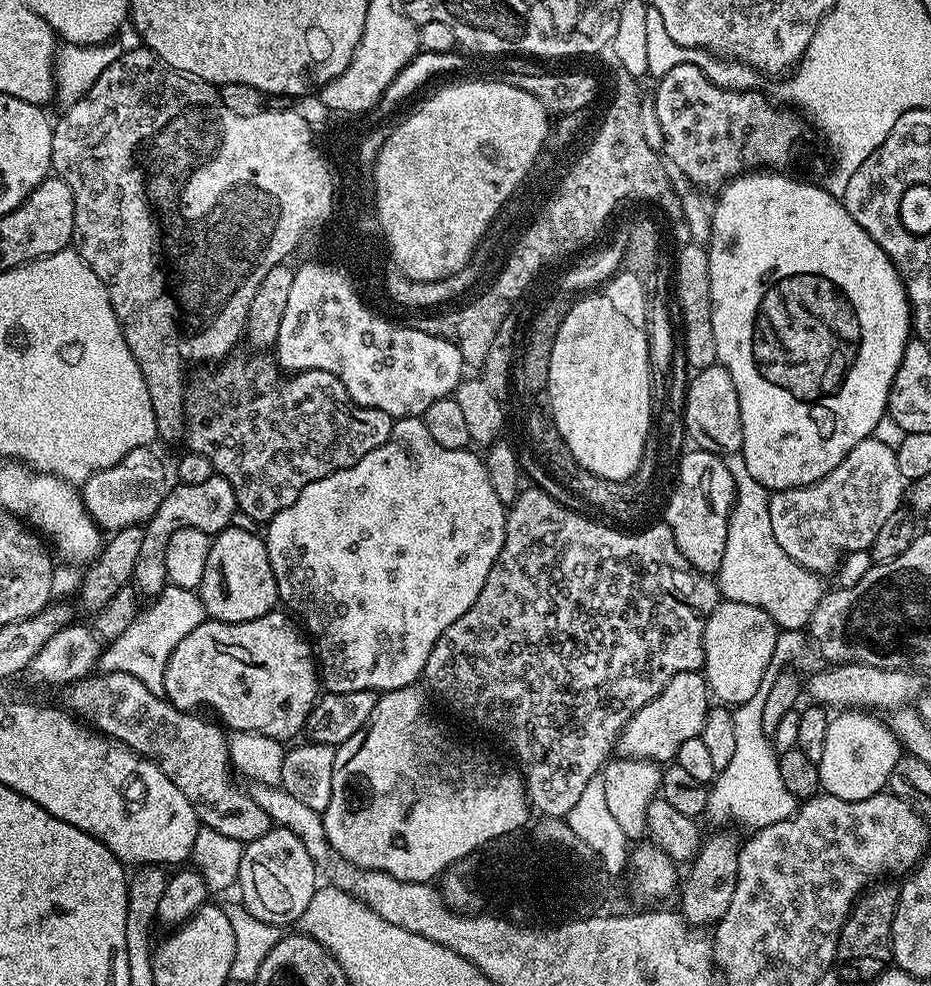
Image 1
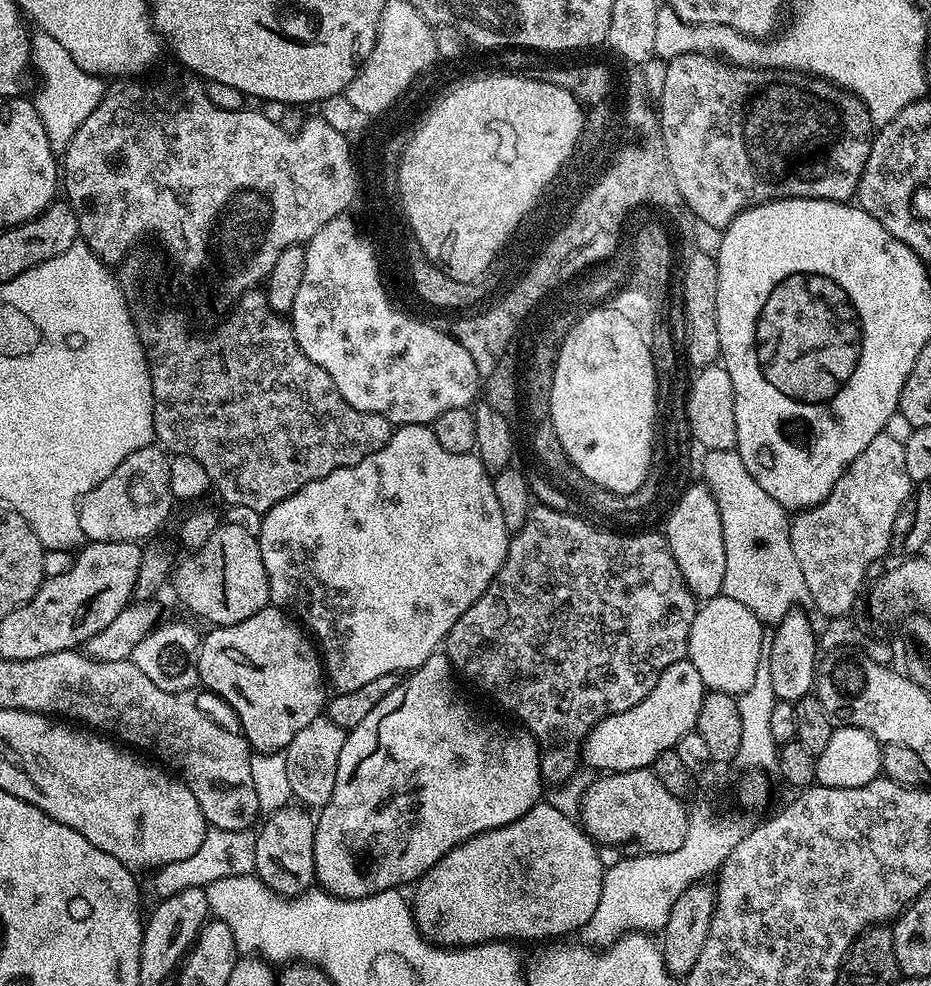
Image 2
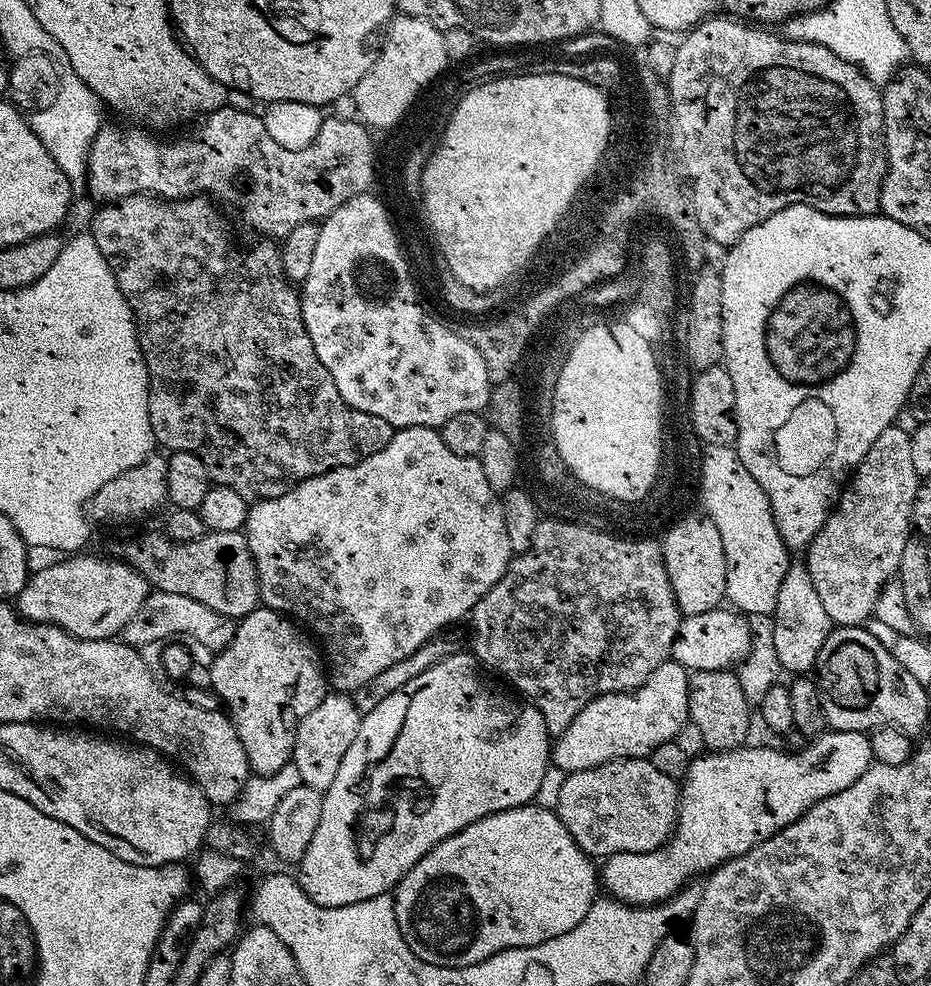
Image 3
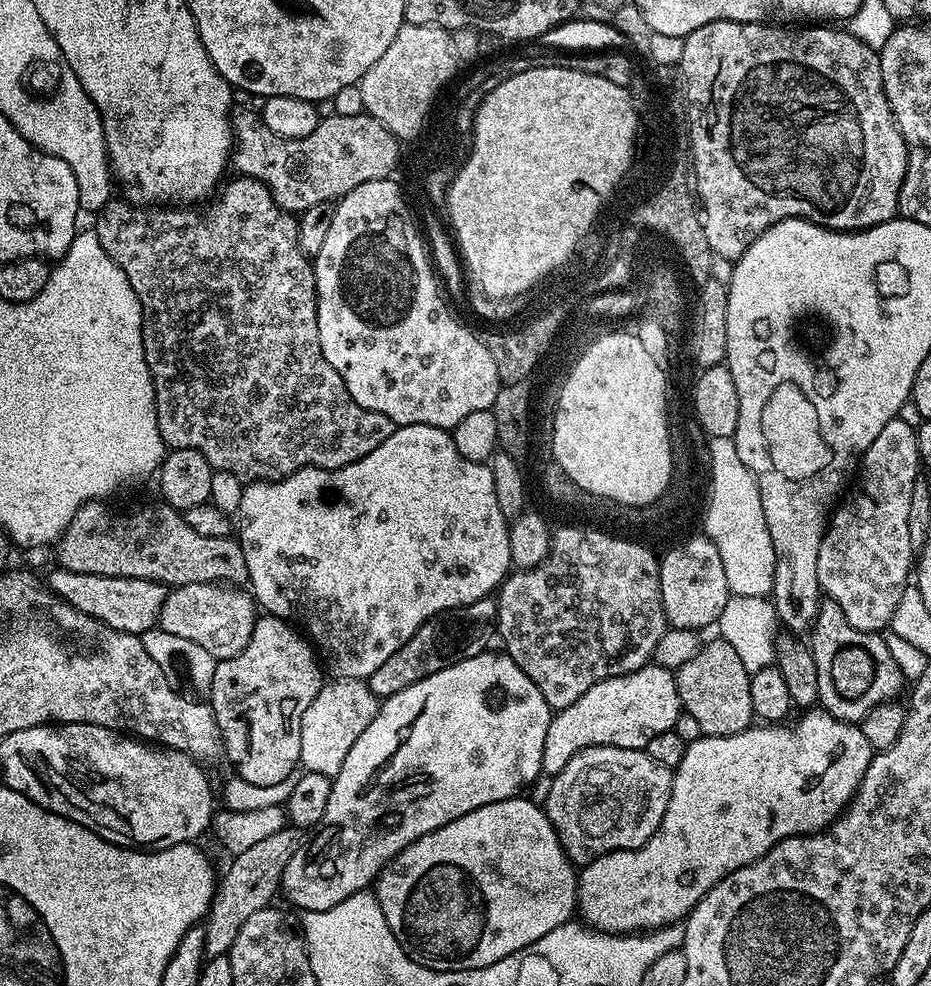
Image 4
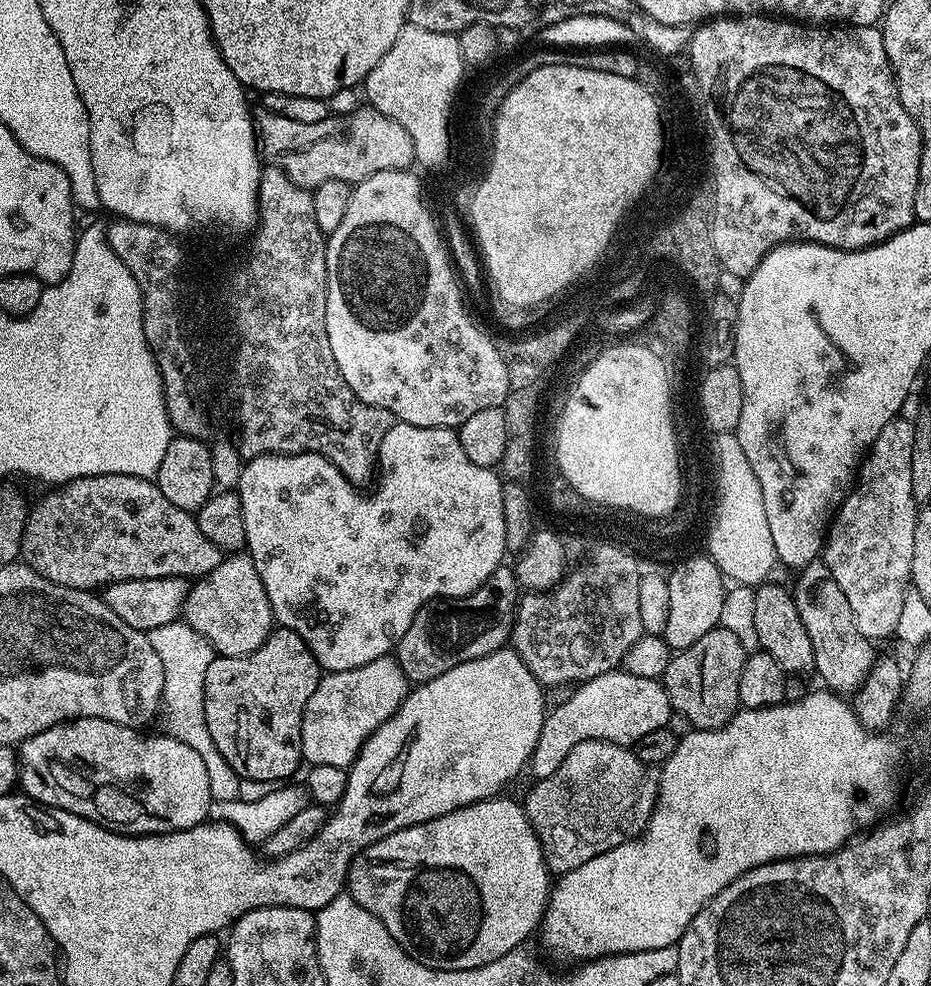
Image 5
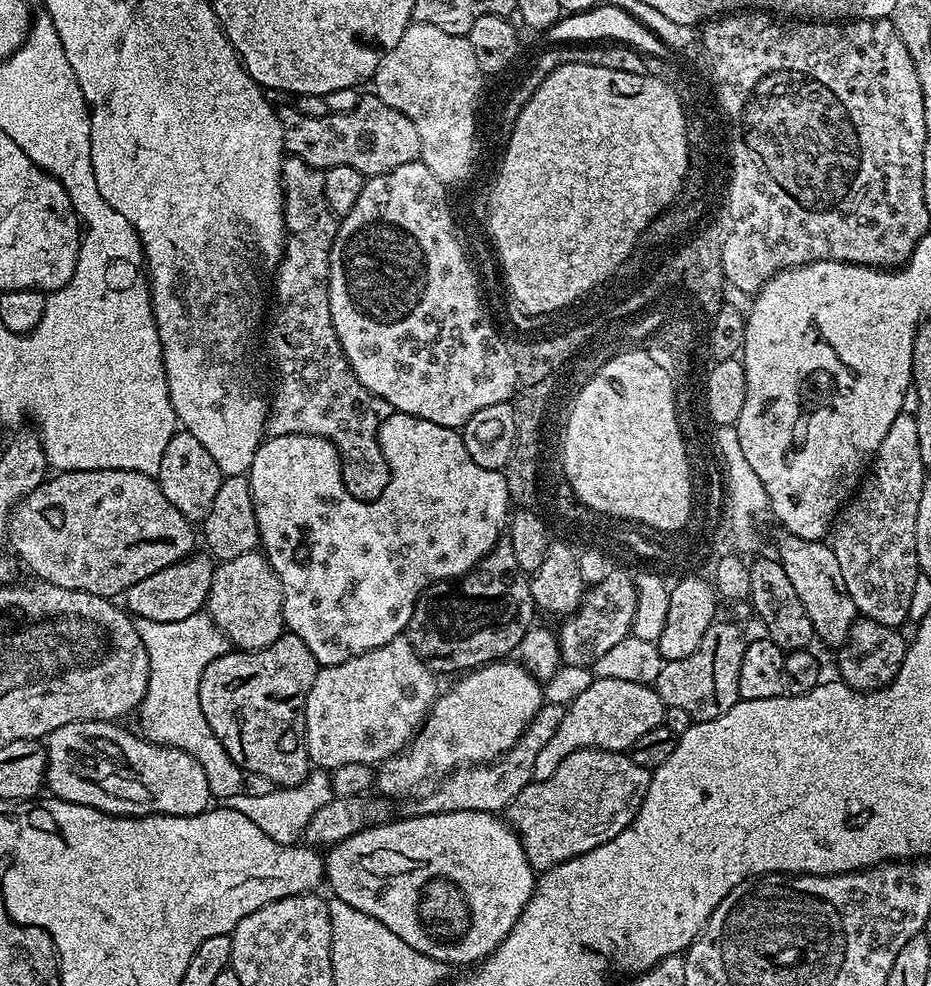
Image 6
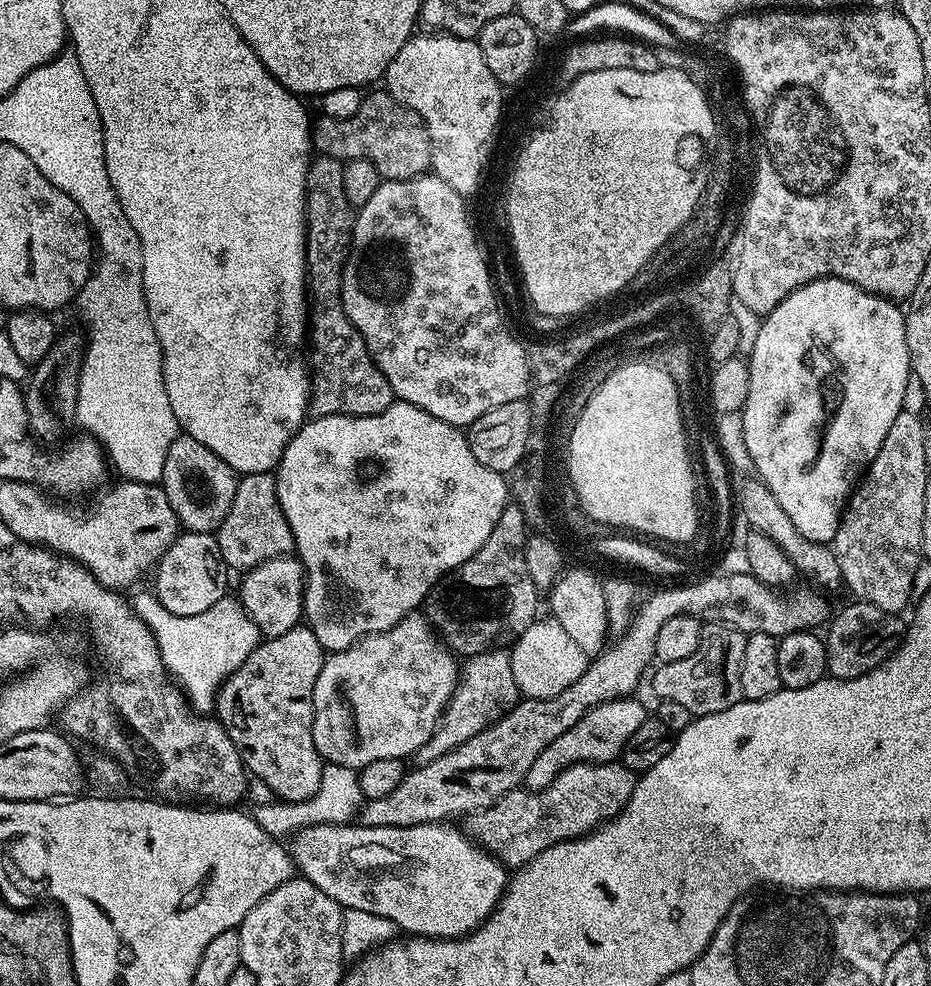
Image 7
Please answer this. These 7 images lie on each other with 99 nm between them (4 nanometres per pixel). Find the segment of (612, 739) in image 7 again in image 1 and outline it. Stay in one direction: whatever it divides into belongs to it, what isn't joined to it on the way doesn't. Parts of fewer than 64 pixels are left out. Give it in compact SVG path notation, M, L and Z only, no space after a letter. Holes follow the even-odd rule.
M700 672L674 674L674 678L670 678L666 687L653 700L646 702L642 710L635 712L630 722L626 722L616 740L615 751L624 758L647 758L653 762L675 758L682 742L699 736L709 707L708 681Z

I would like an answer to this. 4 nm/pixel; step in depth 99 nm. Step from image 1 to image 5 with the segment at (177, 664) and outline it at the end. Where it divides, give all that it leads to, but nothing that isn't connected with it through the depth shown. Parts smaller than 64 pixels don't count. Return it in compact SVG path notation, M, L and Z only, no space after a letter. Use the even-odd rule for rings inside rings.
M277 627L268 635L268 640L258 650L254 650L248 656L222 656L217 655L210 662L210 666L206 672L206 682L204 683L204 717L206 718L206 726L210 730L210 744L220 751L220 756L233 768L237 774L243 773L245 777L267 782L284 782L287 776L292 776L296 772L296 767L302 764L302 753L300 751L300 727L302 726L302 718L306 710L306 702L310 702L310 694L314 694L314 690L318 686L322 669L320 663L314 658L314 654L306 646L306 642L298 634L294 634L294 630L289 628Z

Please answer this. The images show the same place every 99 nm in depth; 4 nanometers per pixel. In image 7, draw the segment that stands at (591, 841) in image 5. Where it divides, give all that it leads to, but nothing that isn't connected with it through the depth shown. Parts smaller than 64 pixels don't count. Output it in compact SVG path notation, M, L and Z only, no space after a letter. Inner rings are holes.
M623 762L611 764L572 764L550 786L537 792L530 792L523 787L507 792L498 802L481 812L473 812L463 821L462 828L471 839L489 854L496 857L505 869L515 870L529 864L535 856L542 854L550 846L567 840L577 840L579 836L587 836L596 831L606 820L612 820L628 804L630 794L634 794L637 773L625 766Z

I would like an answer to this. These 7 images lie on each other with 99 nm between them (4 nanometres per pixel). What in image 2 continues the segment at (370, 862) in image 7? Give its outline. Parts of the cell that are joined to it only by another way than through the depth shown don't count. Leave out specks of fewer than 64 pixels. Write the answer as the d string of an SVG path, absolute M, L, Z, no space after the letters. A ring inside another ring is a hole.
M541 802L532 807L525 816L506 826L471 836L466 842L445 854L426 875L415 881L416 893L410 896L412 919L421 936L441 948L471 948L473 944L516 942L514 940L548 940L551 936L564 936L567 932L579 933L586 926L586 922L590 922L590 914L594 914L594 909L598 907L598 898L602 898L604 870L605 866L600 861L600 848L592 837L582 830L581 825L573 817L562 814L562 810L558 810L553 804Z

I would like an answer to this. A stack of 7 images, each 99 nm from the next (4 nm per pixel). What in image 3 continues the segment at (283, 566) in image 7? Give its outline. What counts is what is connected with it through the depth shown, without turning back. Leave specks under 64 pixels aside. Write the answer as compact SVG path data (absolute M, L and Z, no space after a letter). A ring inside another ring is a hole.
M152 590L144 599L138 614L134 614L134 618L124 627L122 639L131 648L140 650L150 643L167 642L171 636L189 636L197 639L202 647L219 650L225 648L234 638L236 626L237 621L233 617L218 614L218 610L210 610L210 606L202 606L202 602L188 598L186 594L166 594Z

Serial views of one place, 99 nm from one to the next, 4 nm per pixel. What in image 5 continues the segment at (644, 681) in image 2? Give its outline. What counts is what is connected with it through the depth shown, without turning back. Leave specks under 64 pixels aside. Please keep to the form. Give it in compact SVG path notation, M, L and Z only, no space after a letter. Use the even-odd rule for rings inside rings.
M593 547L587 553L585 564L578 565L573 572L571 569L553 588L542 592L528 590L521 595L516 602L516 615L512 618L510 644L538 683L549 689L559 684L576 686L598 678L598 674L617 671L623 665L626 654L646 632L644 604L640 601L639 562L637 553L628 557L613 548Z

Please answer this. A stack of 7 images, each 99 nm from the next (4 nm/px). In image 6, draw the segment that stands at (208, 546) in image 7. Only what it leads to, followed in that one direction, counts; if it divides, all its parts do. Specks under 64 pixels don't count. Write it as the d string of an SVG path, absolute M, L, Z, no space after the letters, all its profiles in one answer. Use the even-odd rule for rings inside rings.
M190 555L185 560L174 562L174 566L166 566L166 570L158 570L158 574L150 574L150 578L142 578L142 582L134 582L126 593L127 611L133 617L154 622L178 622L201 611L207 605L216 573L213 557L203 555Z

